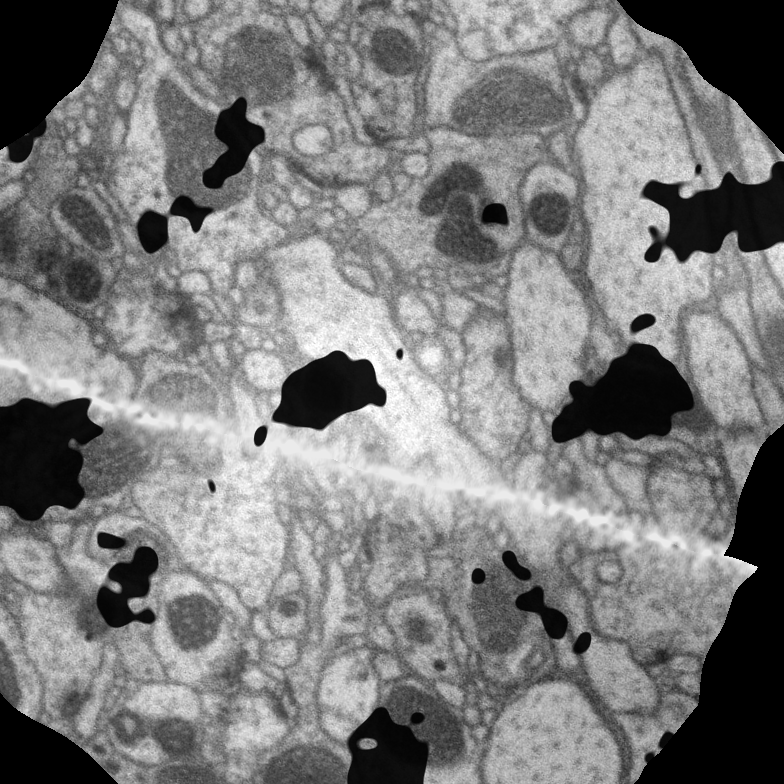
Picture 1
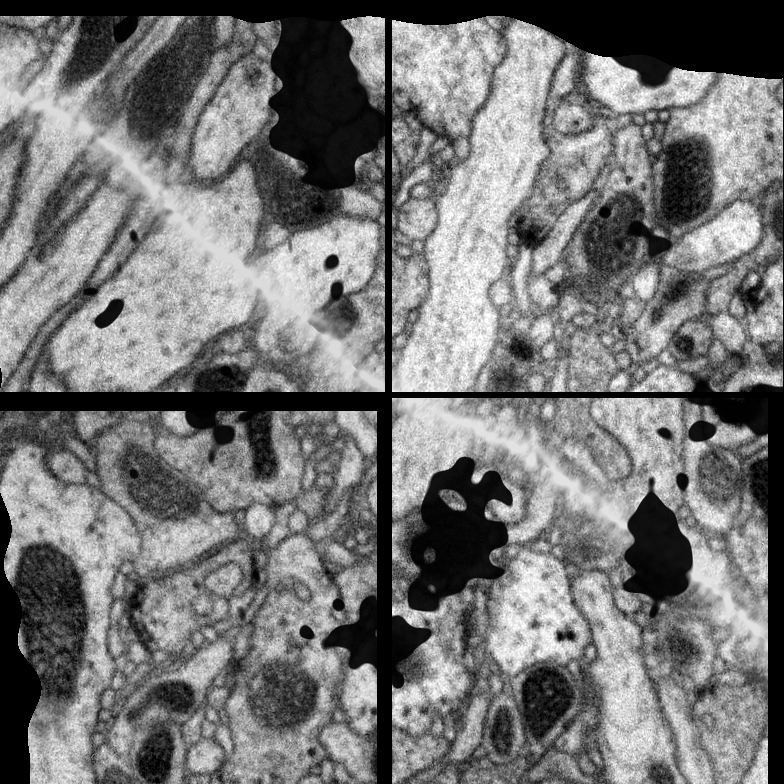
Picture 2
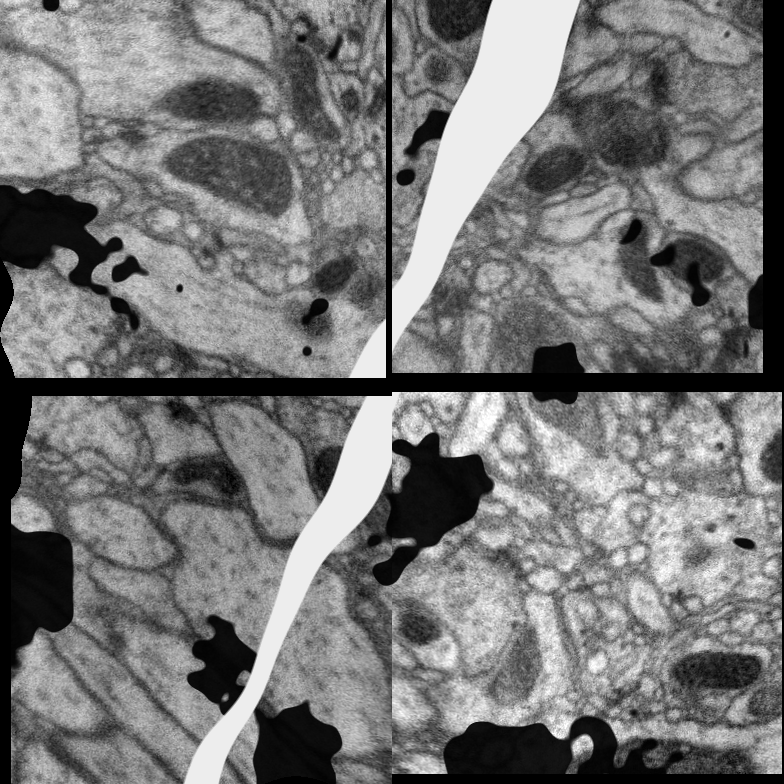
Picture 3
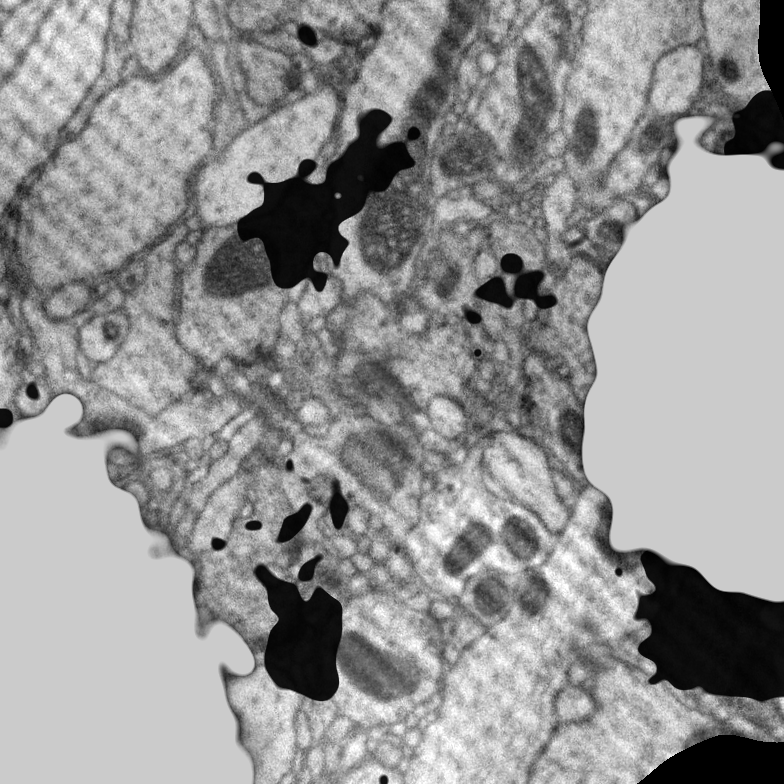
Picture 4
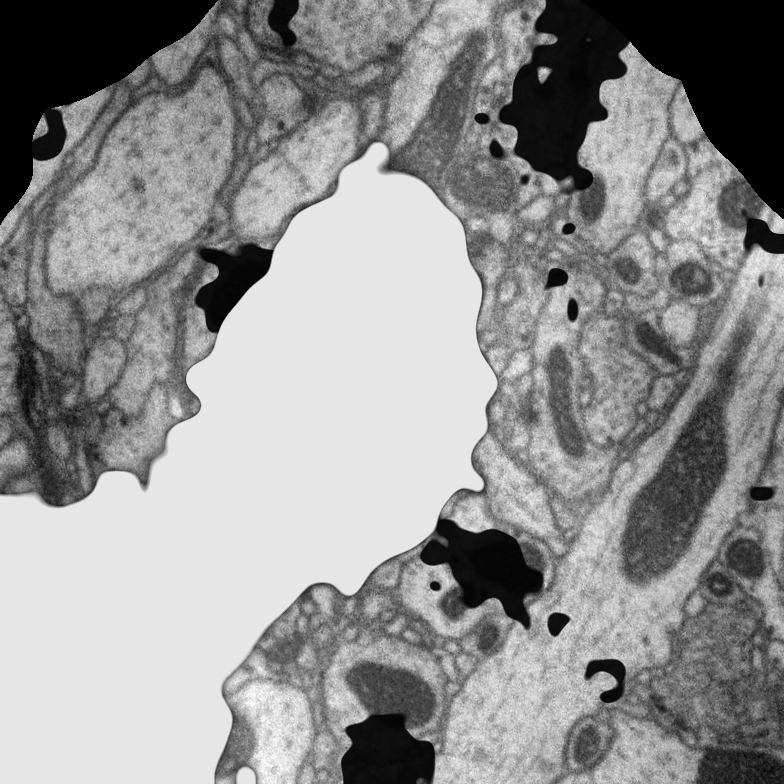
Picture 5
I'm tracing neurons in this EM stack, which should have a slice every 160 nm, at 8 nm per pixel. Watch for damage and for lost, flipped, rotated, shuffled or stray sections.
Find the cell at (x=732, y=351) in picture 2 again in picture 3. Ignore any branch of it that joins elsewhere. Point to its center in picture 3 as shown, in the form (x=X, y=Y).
(x=350, y=44)

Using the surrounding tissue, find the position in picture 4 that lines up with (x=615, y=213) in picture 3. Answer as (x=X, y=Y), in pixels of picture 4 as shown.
(x=542, y=520)

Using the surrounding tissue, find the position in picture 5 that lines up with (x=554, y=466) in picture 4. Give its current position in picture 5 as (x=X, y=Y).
(x=563, y=500)

